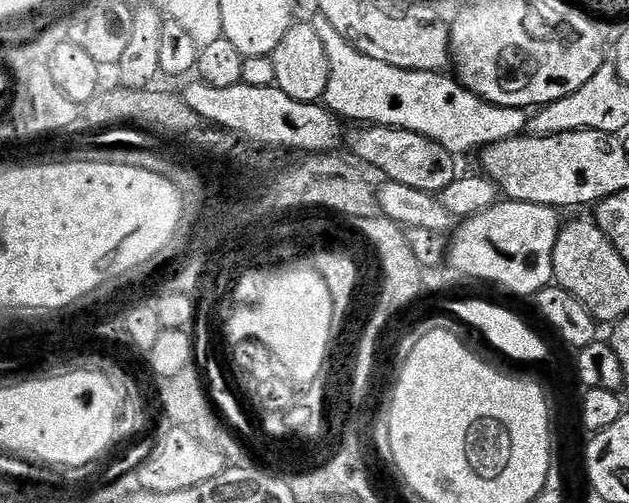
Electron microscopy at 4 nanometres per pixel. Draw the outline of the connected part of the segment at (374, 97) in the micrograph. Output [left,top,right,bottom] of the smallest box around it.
[313,16,528,155]

